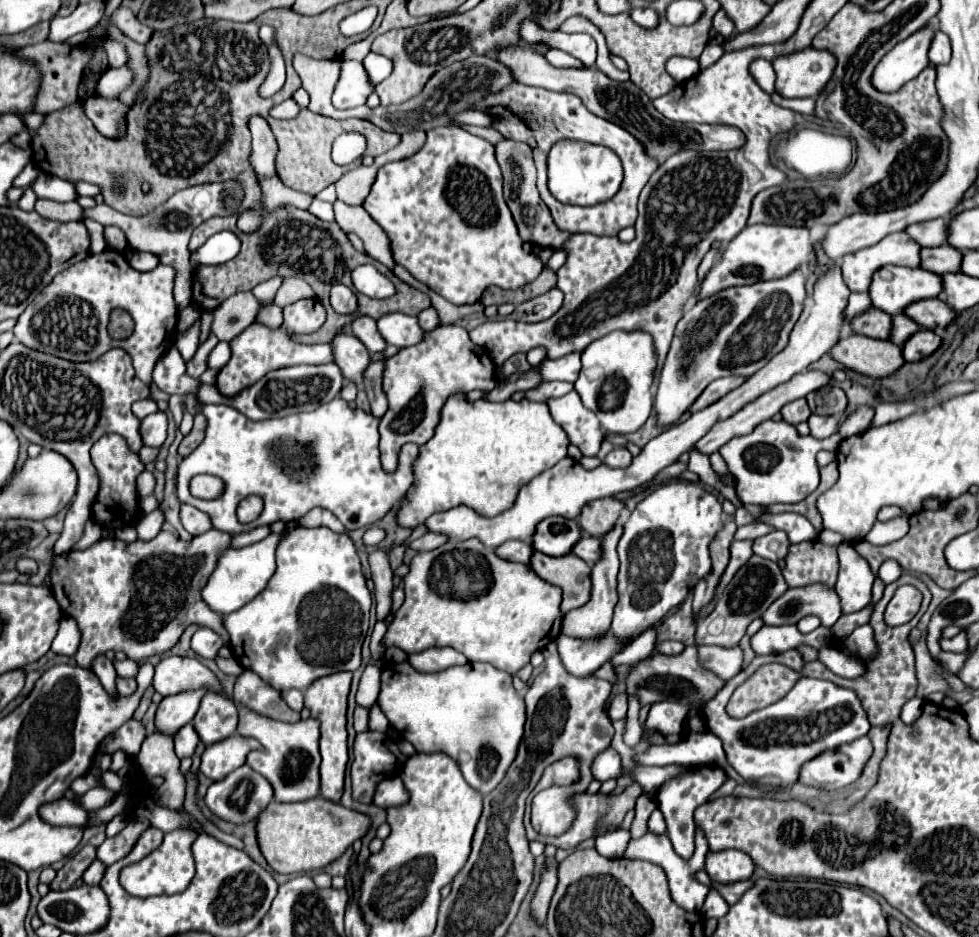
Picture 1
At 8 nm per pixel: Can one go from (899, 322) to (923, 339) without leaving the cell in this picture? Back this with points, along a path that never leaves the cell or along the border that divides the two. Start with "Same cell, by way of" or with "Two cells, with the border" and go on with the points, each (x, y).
Two cells, with the border (902, 347), (903, 344), (905, 344), (905, 342), (908, 340), (908, 337), (911, 337), (912, 333), (915, 333), (917, 330), (920, 330), (920, 328)

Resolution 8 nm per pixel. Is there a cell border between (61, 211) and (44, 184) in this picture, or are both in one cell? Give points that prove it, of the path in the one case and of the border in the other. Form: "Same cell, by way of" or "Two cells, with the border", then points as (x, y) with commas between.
Two cells, with the border (38, 197), (54, 200), (57, 202), (75, 201)

